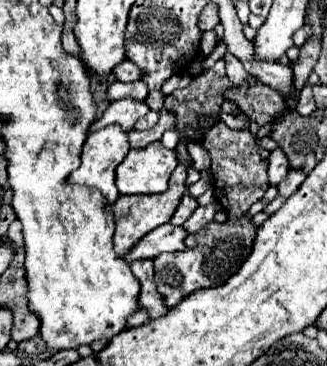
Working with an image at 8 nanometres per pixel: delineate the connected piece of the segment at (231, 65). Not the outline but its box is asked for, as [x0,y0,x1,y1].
[224,53,252,85]

